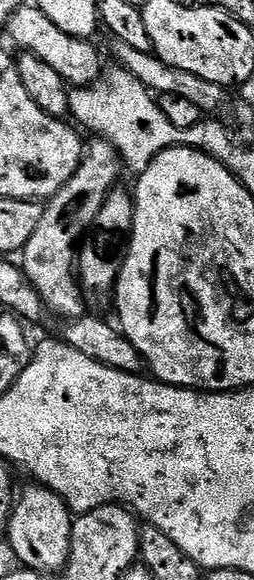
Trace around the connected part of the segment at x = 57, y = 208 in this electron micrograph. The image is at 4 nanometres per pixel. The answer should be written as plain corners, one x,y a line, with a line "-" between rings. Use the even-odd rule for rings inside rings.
94,139
94,142
87,144
84,149
84,156
78,170
68,179
64,187
55,197
49,198
45,202
40,224
37,225
32,239
23,247
20,254
20,268
26,274
27,279
32,283
32,287
38,293
42,302
46,305
51,314
62,317
63,322
73,321
75,317
87,316
88,309
82,303
84,290
76,276
76,258
80,248
80,242
89,234
91,225
94,224
96,215
100,215
100,207
104,207
104,199
119,184
118,165
120,169
120,158
117,149
108,141

